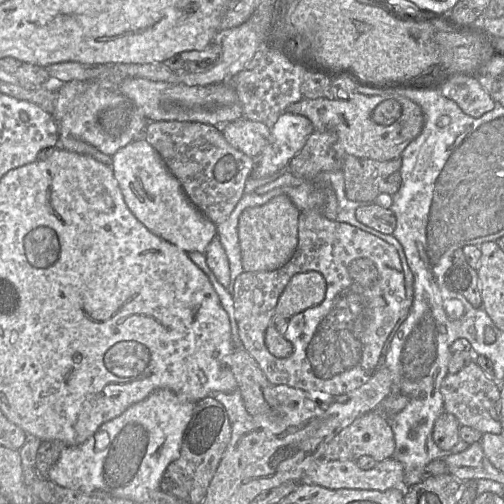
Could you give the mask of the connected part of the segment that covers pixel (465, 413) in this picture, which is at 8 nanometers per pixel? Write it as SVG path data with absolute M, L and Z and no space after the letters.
M472 361L457 373L447 373L442 381L440 392L443 397L444 411L452 414L460 426L469 426L482 434L500 433L500 388L475 362Z

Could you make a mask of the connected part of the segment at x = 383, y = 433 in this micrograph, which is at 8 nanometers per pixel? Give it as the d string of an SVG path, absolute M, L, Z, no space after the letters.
M370 411L338 432L326 445L321 458L356 461L361 456L371 456L380 462L392 457L394 447L388 421Z

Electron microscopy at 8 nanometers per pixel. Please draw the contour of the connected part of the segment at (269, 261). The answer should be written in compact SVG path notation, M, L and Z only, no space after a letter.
M281 194L265 204L245 209L238 220L238 239L244 272L272 271L287 263L298 244L300 211L290 198Z

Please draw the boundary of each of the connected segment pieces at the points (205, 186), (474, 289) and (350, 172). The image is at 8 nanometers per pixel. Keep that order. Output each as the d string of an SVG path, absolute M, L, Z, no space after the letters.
M149 121L143 138L159 153L190 202L215 225L224 222L244 194L254 159L231 146L216 127L191 121Z
M468 264L452 265L445 274L449 290L463 296L473 307L481 307L477 271Z
M344 155L342 173L346 197L351 201L373 203L380 193L380 182L399 172L400 167L400 157L377 161Z

